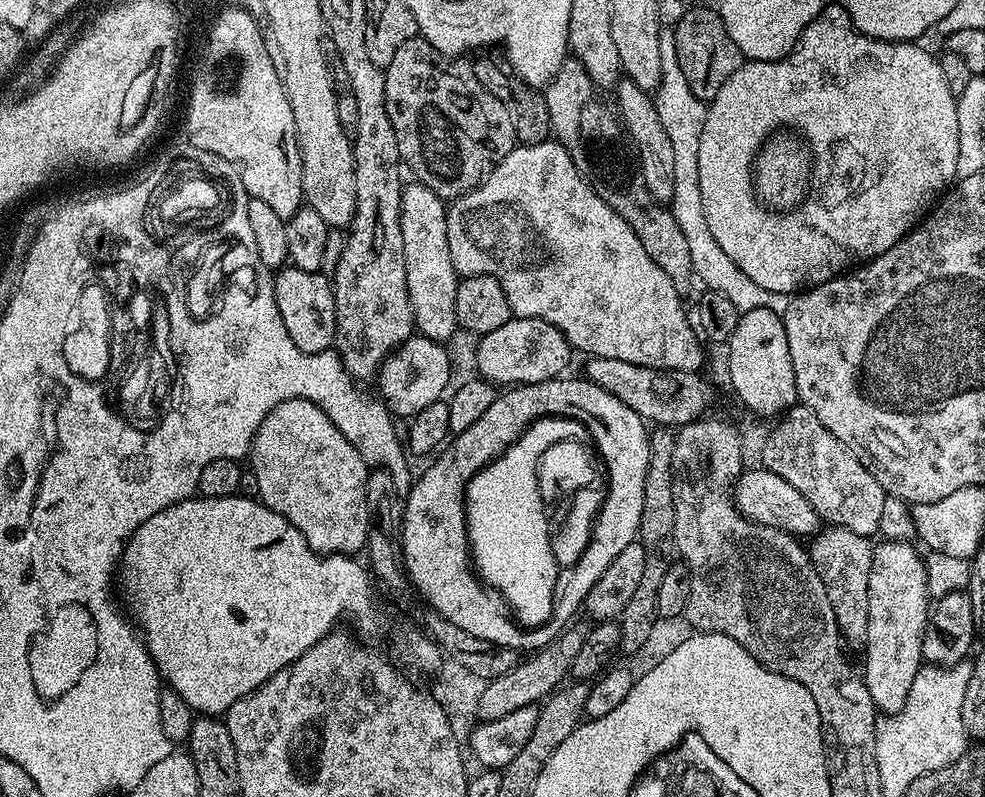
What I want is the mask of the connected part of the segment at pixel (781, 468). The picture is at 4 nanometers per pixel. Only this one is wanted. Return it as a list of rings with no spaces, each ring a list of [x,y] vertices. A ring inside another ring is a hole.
[[[797,403],[783,413],[775,424],[776,429],[764,440],[763,467],[786,478],[786,482],[790,482],[790,486],[794,486],[794,490],[798,490],[798,494],[802,494],[802,498],[814,506],[825,525],[854,530],[854,534],[869,538],[875,537],[875,532],[880,528],[880,519],[884,516],[886,501],[882,486],[878,486],[878,478],[874,478],[874,474],[870,474],[870,470],[866,470],[866,466],[854,458],[852,451],[842,446],[842,442],[838,442],[838,438],[834,438],[826,426],[822,426],[822,422],[818,422],[818,414],[814,414],[814,410],[806,405]]]

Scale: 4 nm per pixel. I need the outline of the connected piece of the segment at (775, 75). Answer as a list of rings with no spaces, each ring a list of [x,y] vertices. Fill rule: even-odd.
[[[821,14],[806,26],[795,50],[780,60],[750,60],[740,65],[726,86],[707,105],[706,122],[702,126],[702,138],[698,142],[698,186],[702,190],[702,214],[706,214],[706,226],[726,250],[730,262],[758,282],[762,290],[781,294],[796,294],[815,288],[827,280],[841,275],[861,262],[881,256],[903,236],[907,236],[934,201],[957,179],[958,170],[958,110],[956,97],[942,78],[942,66],[935,55],[931,56],[916,42],[876,40],[857,30],[851,23],[843,24],[829,14]]]

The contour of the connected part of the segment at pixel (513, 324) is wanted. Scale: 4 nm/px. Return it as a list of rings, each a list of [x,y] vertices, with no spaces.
[[[511,317],[500,328],[479,337],[476,348],[477,372],[497,386],[515,386],[557,379],[569,362],[572,347],[557,327],[541,319]]]

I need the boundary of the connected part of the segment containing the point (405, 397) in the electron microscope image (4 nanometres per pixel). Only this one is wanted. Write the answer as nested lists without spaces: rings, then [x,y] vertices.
[[[414,334],[387,357],[378,373],[378,385],[380,384],[381,392],[379,392],[379,395],[393,415],[411,418],[422,408],[426,408],[426,406],[439,401],[443,397],[442,392],[450,380],[450,358],[443,348],[445,347],[439,341]]]

